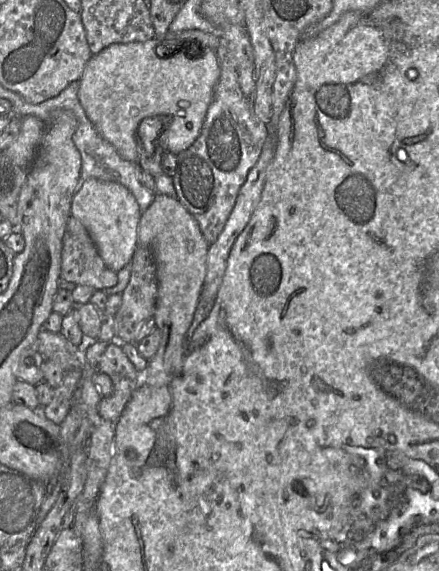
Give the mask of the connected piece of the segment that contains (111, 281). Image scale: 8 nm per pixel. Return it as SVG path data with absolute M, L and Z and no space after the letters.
M74 216L69 217L62 239L60 279L76 285L91 286L95 290L105 290L106 288L113 287L117 283L117 273L105 265L88 231Z

